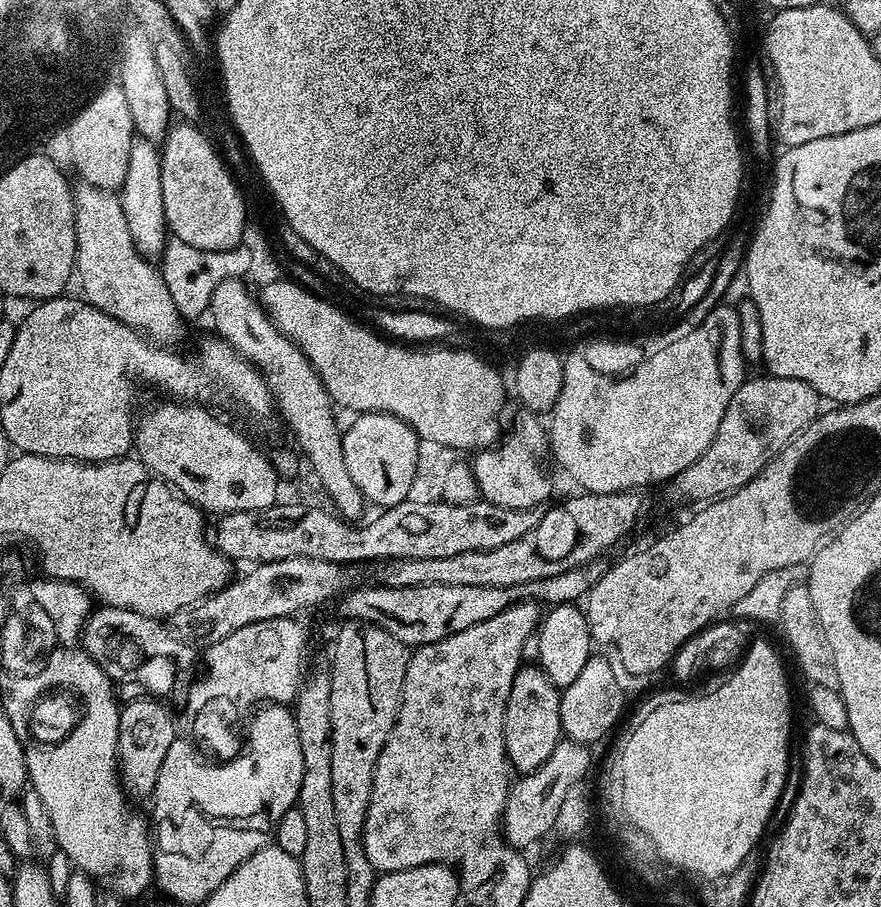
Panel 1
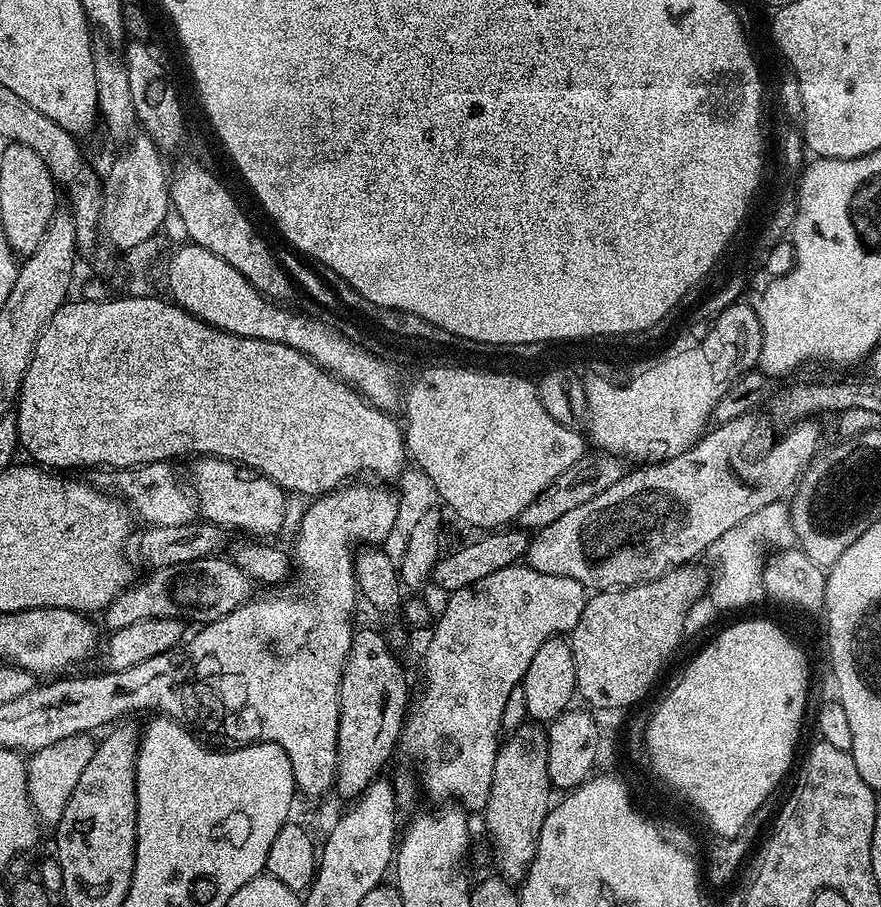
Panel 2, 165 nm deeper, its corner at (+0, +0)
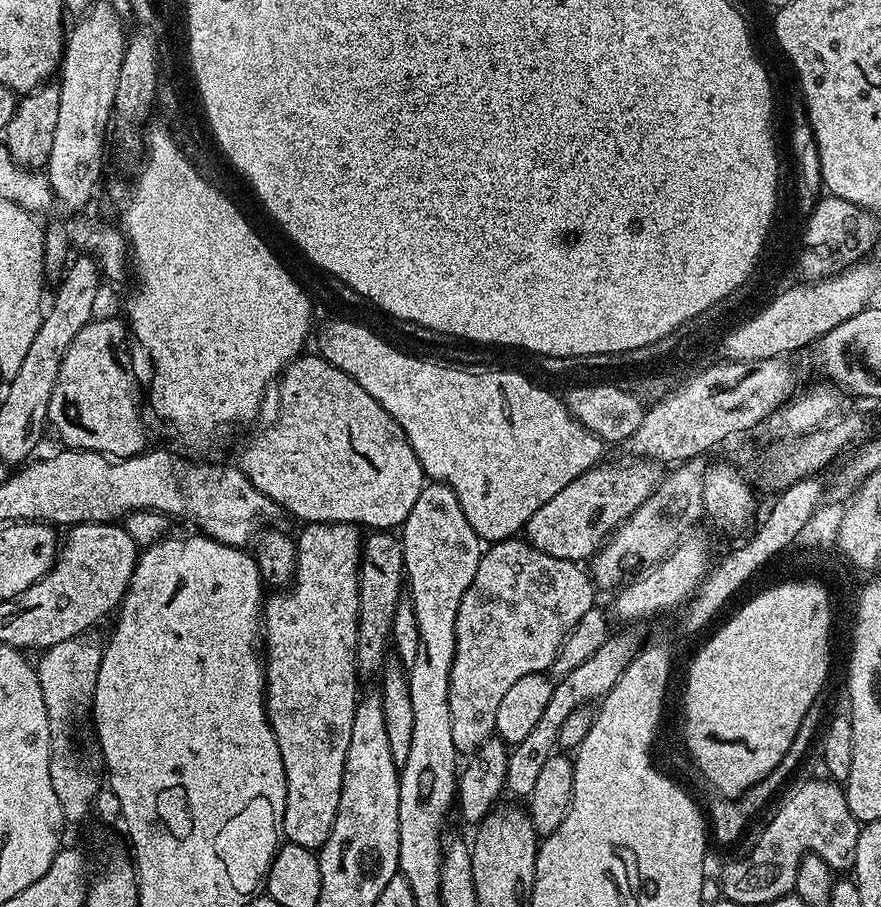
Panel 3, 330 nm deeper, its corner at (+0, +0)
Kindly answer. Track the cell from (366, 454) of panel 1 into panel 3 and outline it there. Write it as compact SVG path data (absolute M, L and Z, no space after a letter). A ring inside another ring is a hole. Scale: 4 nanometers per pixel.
M308 524L305 532L296 540L296 574L287 590L265 599L262 609L262 652L264 679L266 681L266 707L268 721L274 730L278 750L282 754L282 766L286 770L286 810L284 811L283 839L298 846L319 850L330 838L330 826L338 814L338 798L342 790L342 774L346 766L346 750L350 750L350 730L354 730L354 710L358 699L356 692L356 643L358 642L358 590L360 589L360 553L362 532L355 524Z

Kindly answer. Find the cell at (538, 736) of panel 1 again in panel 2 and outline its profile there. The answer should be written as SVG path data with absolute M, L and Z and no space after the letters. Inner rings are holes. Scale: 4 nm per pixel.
M527 722L501 743L494 758L494 782L482 819L496 847L496 868L509 882L523 881L538 846L542 822L554 803L554 789L548 769L548 734L539 723Z

